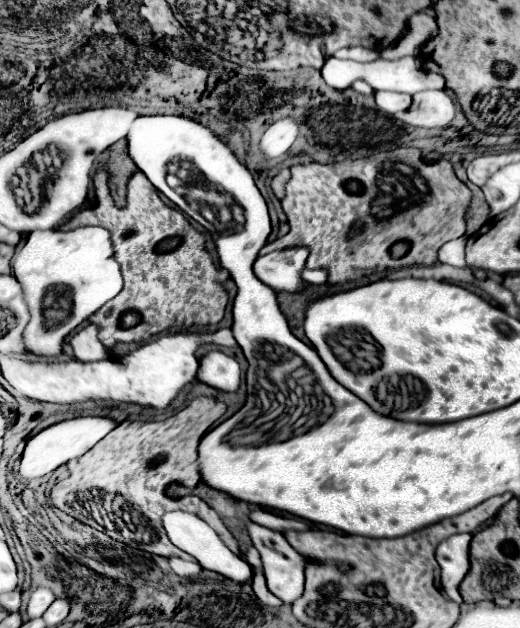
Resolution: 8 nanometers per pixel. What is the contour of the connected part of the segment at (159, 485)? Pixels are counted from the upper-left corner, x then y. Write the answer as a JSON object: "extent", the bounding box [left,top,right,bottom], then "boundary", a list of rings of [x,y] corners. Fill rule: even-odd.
{"extent":[50,396,240,558],"boundary":[[[198,396],[194,398],[184,410],[178,414],[162,420],[162,422],[140,422],[140,420],[124,420],[116,430],[112,430],[106,438],[102,438],[92,450],[82,454],[76,460],[70,460],[66,468],[70,470],[70,476],[62,482],[56,482],[50,492],[50,502],[60,508],[62,512],[74,516],[76,520],[82,520],[86,524],[92,524],[94,528],[106,532],[110,538],[124,542],[132,548],[140,548],[150,554],[158,554],[164,558],[176,556],[176,546],[168,540],[164,526],[162,526],[162,514],[168,510],[190,510],[204,522],[208,522],[222,542],[240,556],[238,542],[230,534],[230,530],[224,526],[222,518],[198,496],[186,494],[180,498],[170,498],[166,488],[170,484],[180,484],[186,488],[196,488],[200,482],[200,474],[196,470],[196,444],[200,438],[210,430],[226,412],[226,404],[218,402],[214,398]],[[156,458],[162,458],[160,462],[154,462]],[[88,490],[100,490],[106,494],[120,496],[128,504],[126,522],[120,522],[118,526],[110,526],[112,532],[106,530],[104,522],[90,520],[90,514],[74,514],[74,506],[78,510],[84,506],[80,502],[82,494]],[[76,500],[76,504],[74,504]],[[124,524],[124,526],[122,526]]]}

